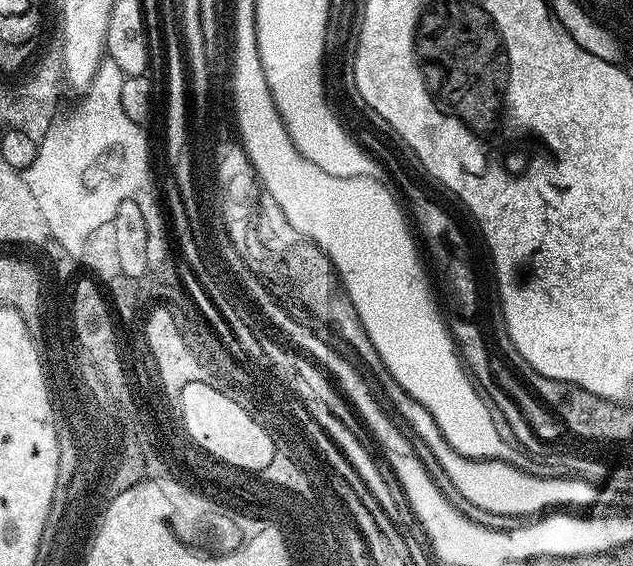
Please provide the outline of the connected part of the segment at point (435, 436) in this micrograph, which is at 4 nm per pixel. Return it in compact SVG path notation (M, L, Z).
M270 194L263 195L258 201L258 233L265 255L268 254L282 263L283 270L288 272L307 310L316 319L323 320L378 375L383 394L394 403L394 408L398 411L397 419L413 436L422 439L424 446L428 446L432 458L436 458L436 462L440 462L444 469L444 474L448 474L448 482L453 491L459 492L465 500L472 502L472 506L480 506L480 510L488 510L492 514L534 518L547 510L593 509L590 507L600 493L600 488L596 485L568 477L533 476L522 472L516 465L505 464L503 460L473 460L457 452L444 438L440 426L436 426L436 418L432 418L432 414L428 414L428 410L424 410L420 402L413 400L384 366L372 338L368 338L368 330L364 330L364 322L360 322L360 314L356 314L356 306L352 306L352 298L348 298L334 264L310 239L300 234L300 230L296 230L292 222L288 222L288 214L280 210L276 198Z

